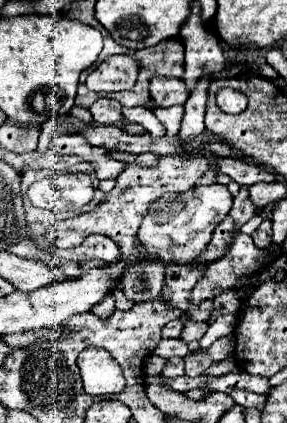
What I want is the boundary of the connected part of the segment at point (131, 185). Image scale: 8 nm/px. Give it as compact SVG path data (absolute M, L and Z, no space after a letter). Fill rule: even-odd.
M202 154L194 156L160 156L154 166L140 166L124 162L124 170L116 178L116 186L106 194L106 202L88 214L80 214L68 220L60 220L52 224L46 232L46 238L58 250L70 250L78 246L88 234L106 234L120 246L120 258L128 260L130 256L138 256L138 226L146 216L150 204L164 194L182 194L196 186L196 180L202 178L206 170L214 168L214 160Z

